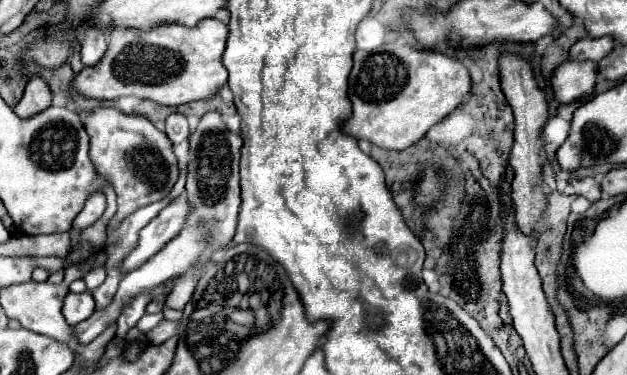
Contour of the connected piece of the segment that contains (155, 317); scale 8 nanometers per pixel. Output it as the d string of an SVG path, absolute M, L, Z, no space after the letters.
M158 312L158 313L154 313L154 314L145 313L141 317L139 322L137 322L138 329L143 333L147 333L147 332L149 332L149 330L152 330L154 327L156 327L157 324L159 324L159 322L161 322L161 320L163 320L162 312Z

